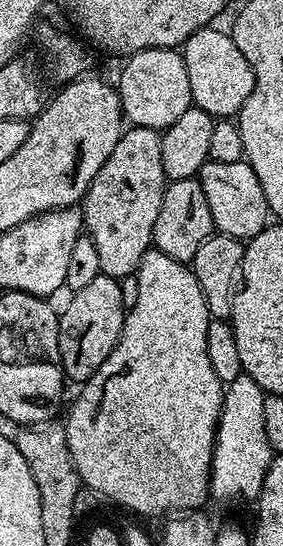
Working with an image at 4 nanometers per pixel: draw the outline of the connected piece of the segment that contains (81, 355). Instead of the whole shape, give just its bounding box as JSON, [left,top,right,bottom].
[59,273,125,385]

